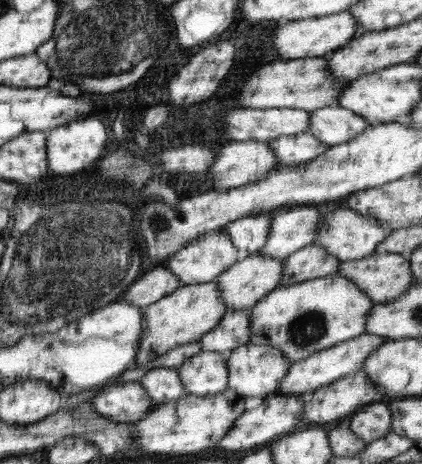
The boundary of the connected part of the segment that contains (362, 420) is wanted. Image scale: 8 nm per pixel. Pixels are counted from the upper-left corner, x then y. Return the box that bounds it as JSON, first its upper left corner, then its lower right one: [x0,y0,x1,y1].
[349,403,392,442]

